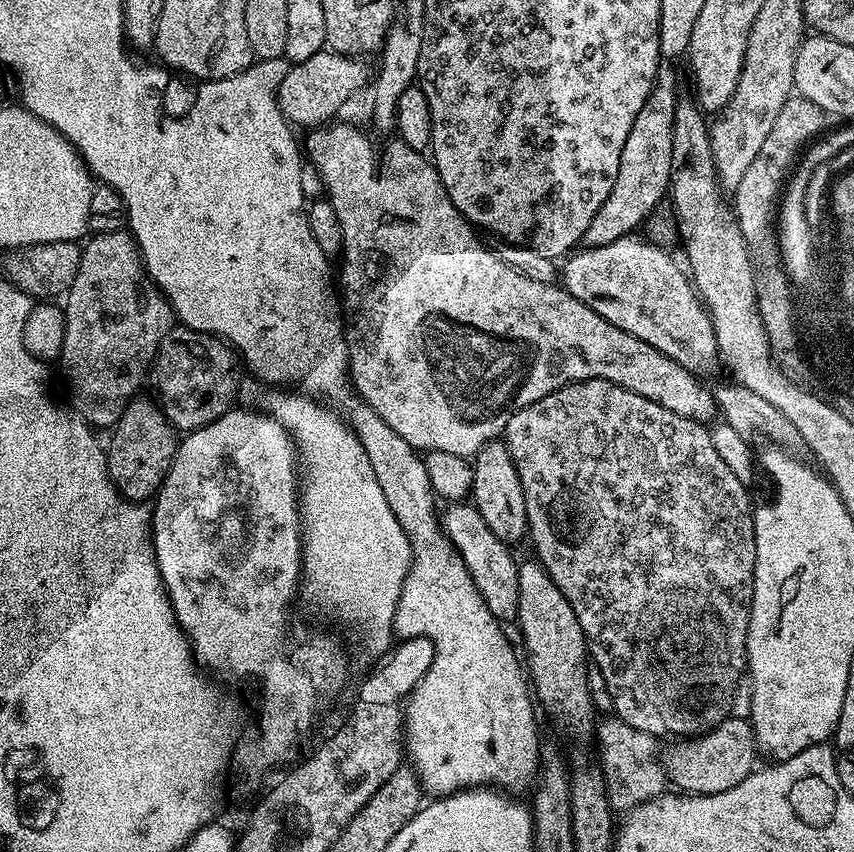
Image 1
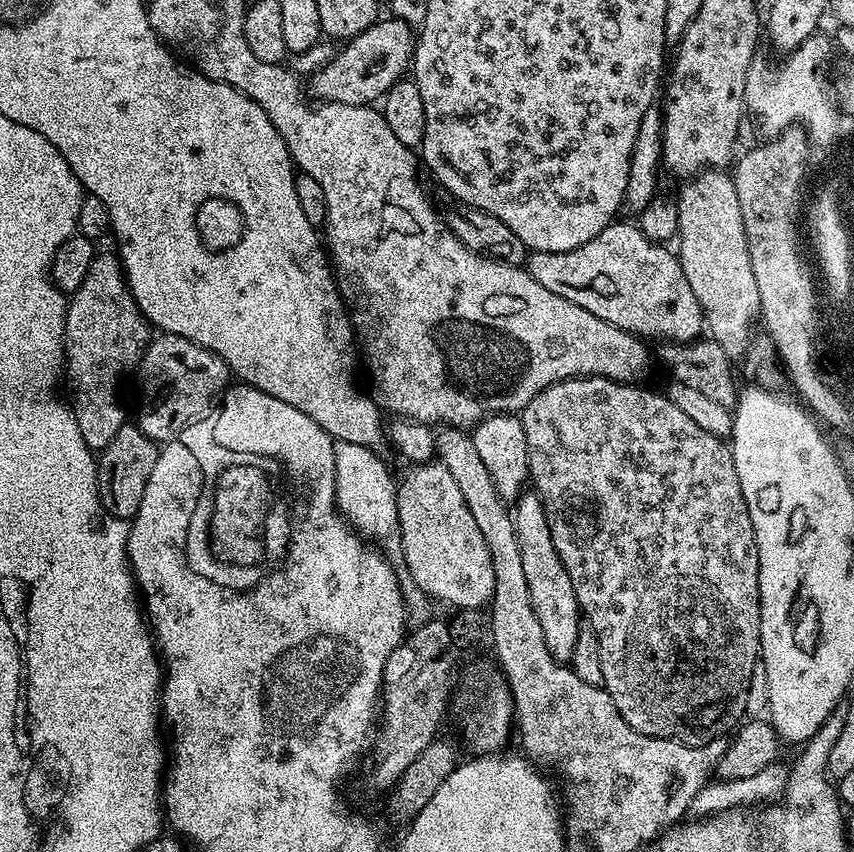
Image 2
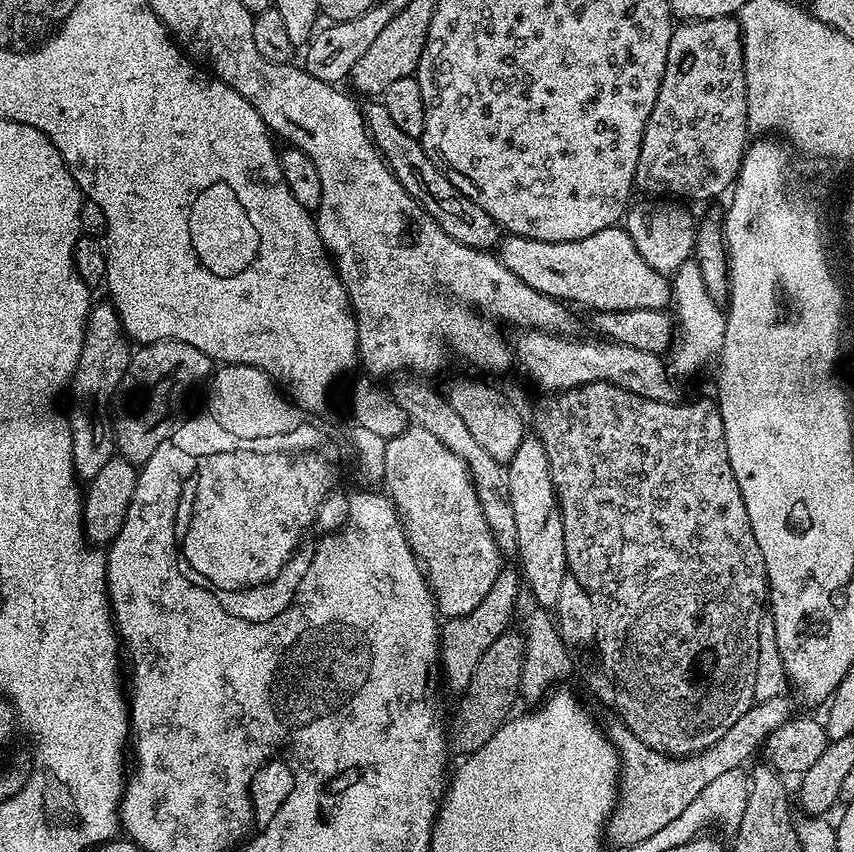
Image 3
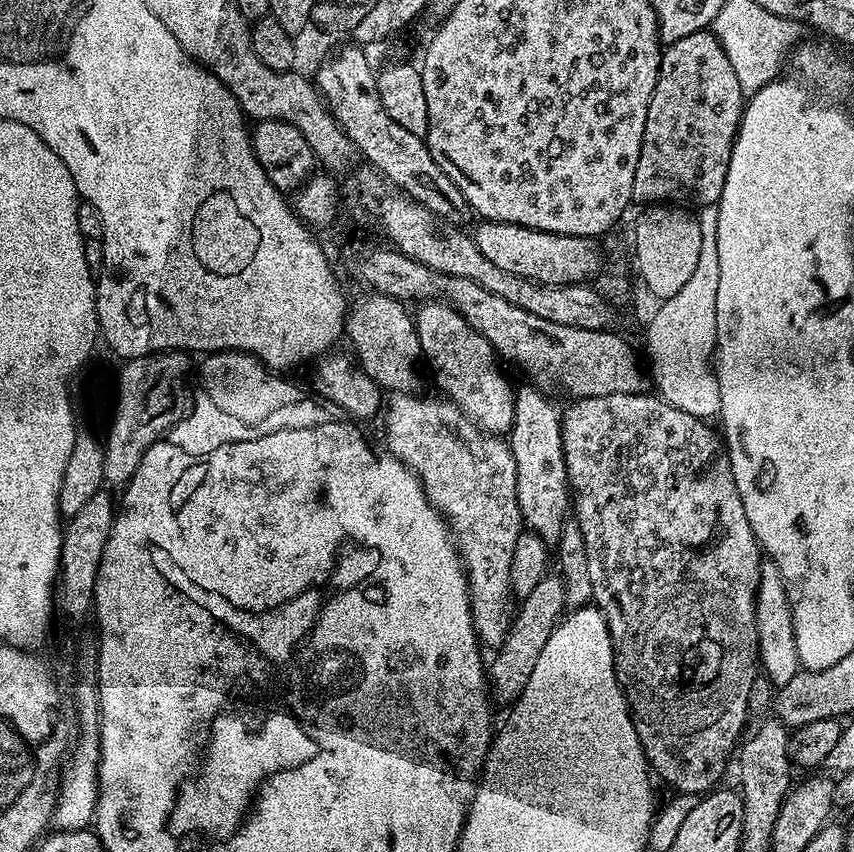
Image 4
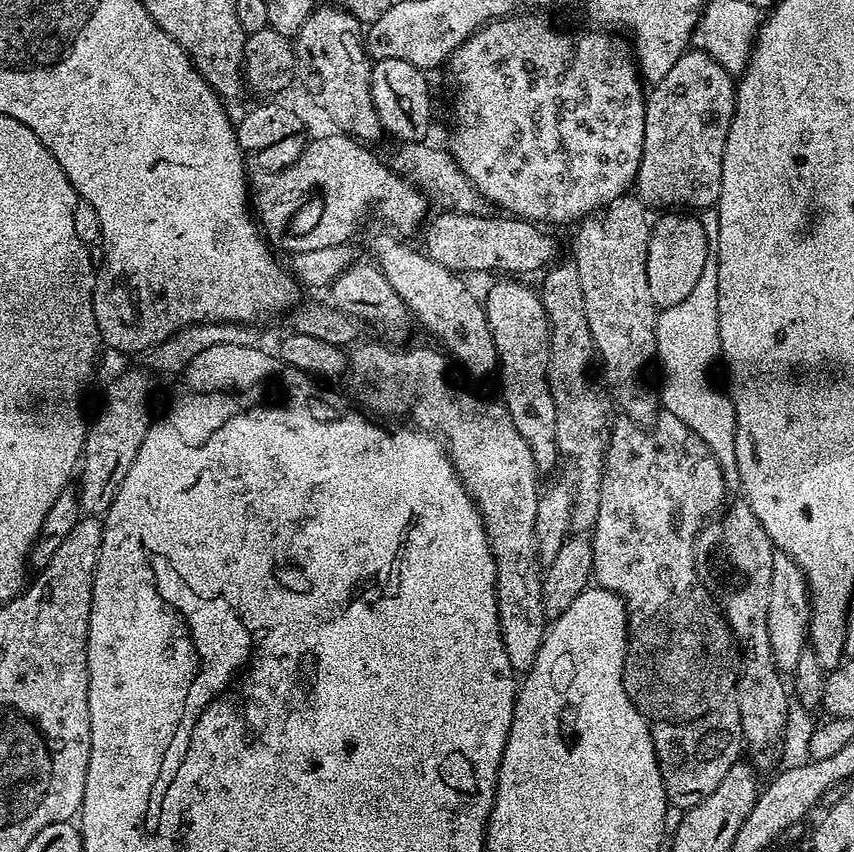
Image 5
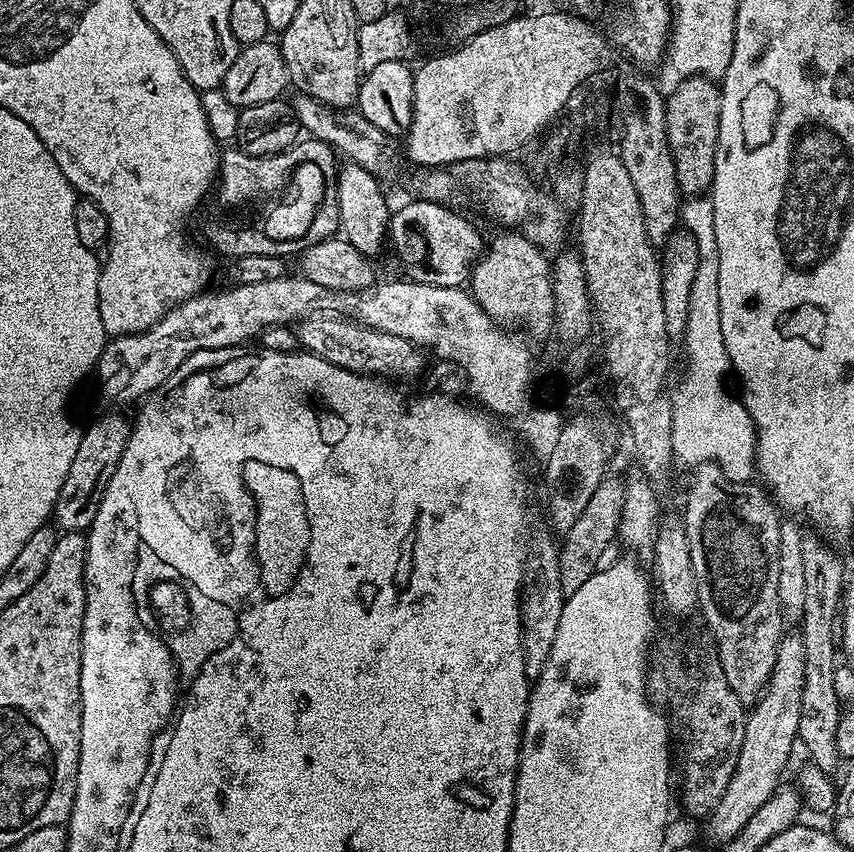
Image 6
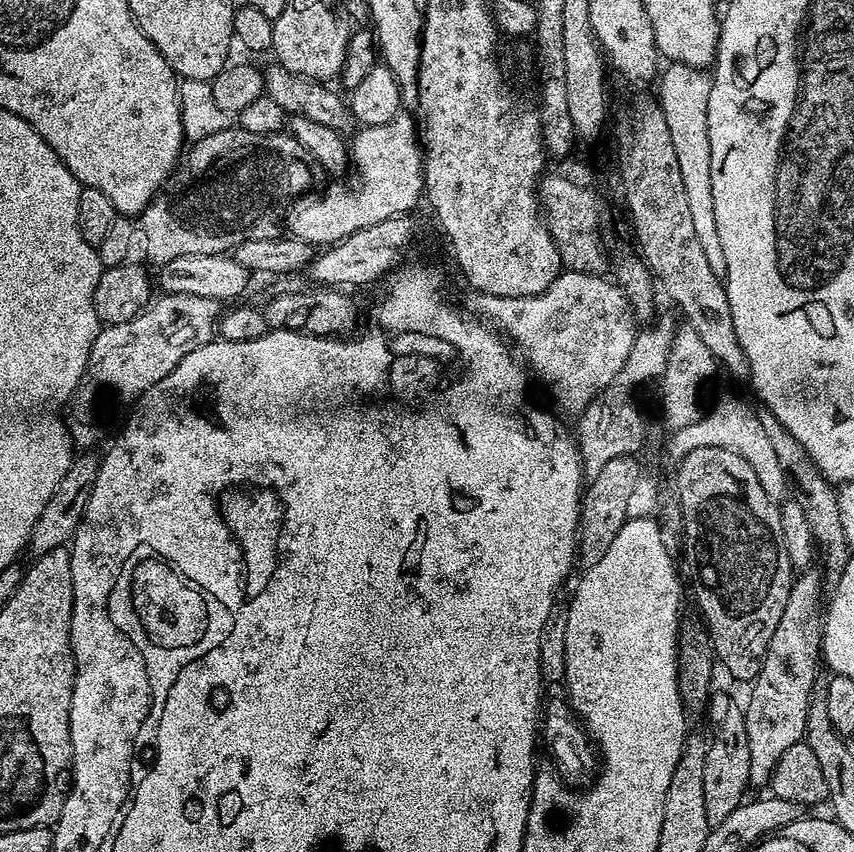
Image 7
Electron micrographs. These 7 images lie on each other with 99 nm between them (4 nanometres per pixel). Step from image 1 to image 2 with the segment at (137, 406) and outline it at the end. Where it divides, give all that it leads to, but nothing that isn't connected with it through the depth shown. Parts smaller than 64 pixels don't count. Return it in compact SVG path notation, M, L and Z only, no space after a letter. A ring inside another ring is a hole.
M126 422L110 438L110 442L99 453L96 470L96 484L100 487L100 500L105 512L111 516L131 518L136 515L142 502L142 494L146 494L146 482L150 482L150 473L160 457L157 441L151 440L135 423Z

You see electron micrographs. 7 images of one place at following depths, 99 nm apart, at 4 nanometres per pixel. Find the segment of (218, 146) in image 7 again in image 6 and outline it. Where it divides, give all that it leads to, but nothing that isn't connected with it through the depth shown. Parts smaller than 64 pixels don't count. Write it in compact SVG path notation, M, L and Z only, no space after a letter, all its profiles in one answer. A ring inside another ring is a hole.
M311 138L301 139L299 142L289 146L286 150L277 152L274 156L255 156L254 154L246 154L238 146L232 146L232 149L221 155L220 166L218 169L218 179L214 184L214 191L211 193L210 199L207 201L206 207L203 209L204 221L201 222L200 228L204 231L204 236L227 258L235 258L237 256L278 256L281 258L289 258L288 256L298 254L304 249L309 248L311 244L317 244L323 240L333 239L337 235L340 226L340 215L338 214L338 206L336 205L336 174L338 171L337 153L328 144L324 144L320 140Z

